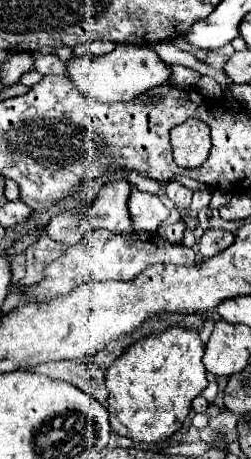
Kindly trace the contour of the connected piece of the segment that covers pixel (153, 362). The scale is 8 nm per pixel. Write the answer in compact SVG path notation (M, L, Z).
M171 327L133 343L105 373L111 429L141 443L159 443L179 431L191 411L191 401L207 387L201 357L199 333L183 327Z

